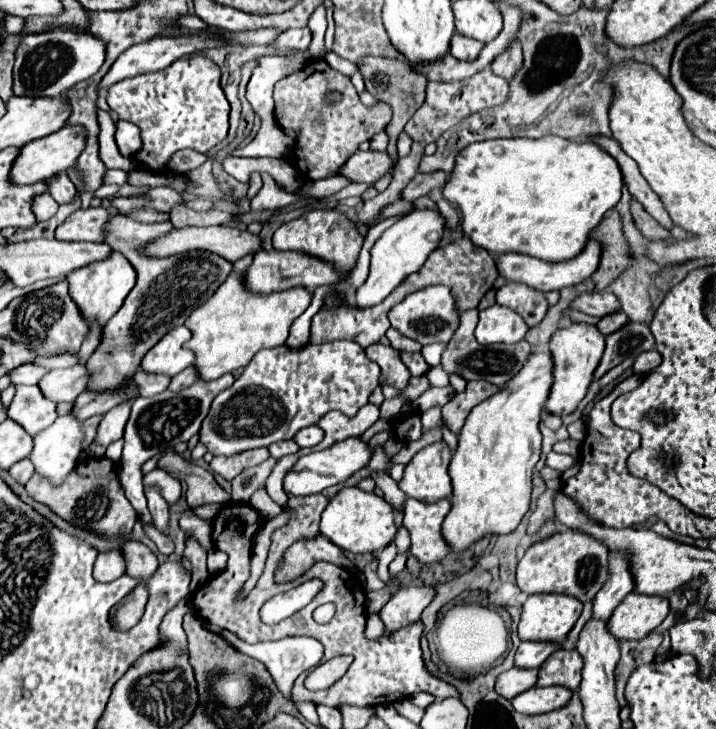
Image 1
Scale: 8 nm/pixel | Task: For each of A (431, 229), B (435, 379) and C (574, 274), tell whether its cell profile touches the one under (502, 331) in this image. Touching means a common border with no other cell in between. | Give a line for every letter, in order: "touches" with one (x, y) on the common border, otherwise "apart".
A: apart
B: apart
C: apart

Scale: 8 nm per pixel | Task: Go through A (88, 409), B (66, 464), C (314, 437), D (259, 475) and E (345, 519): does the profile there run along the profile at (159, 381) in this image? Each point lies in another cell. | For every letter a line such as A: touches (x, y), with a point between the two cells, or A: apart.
A: touches (135, 387)
B: apart
C: apart
D: apart
E: apart

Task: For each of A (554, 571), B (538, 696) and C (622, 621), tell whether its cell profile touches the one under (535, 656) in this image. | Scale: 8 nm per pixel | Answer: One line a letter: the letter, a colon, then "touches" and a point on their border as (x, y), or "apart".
A: apart
B: apart
C: apart

